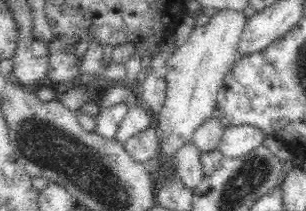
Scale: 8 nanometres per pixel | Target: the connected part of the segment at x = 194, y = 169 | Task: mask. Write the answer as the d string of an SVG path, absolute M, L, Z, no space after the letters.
M192 142L179 148L179 152L175 154L173 167L185 188L195 194L205 176L200 163L199 151Z

